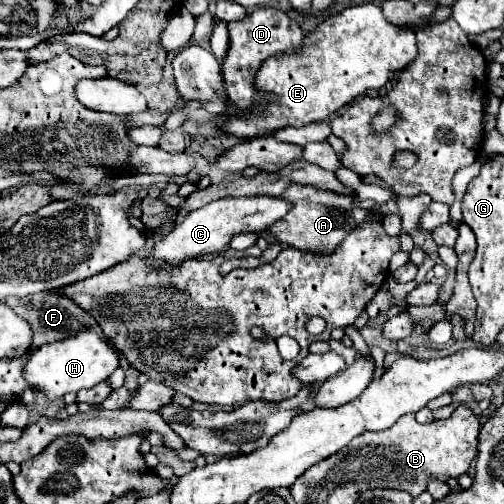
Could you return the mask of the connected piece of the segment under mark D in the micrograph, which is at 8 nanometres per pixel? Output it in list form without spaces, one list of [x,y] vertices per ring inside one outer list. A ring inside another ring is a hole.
[[[257,7],[253,9],[245,19],[235,21],[235,25],[229,25],[231,45],[227,51],[227,57],[223,59],[223,77],[225,77],[225,91],[227,97],[237,103],[239,107],[249,107],[255,101],[255,89],[253,89],[253,75],[267,57],[289,53],[297,47],[301,47],[303,31],[301,27],[281,9],[275,7]]]

